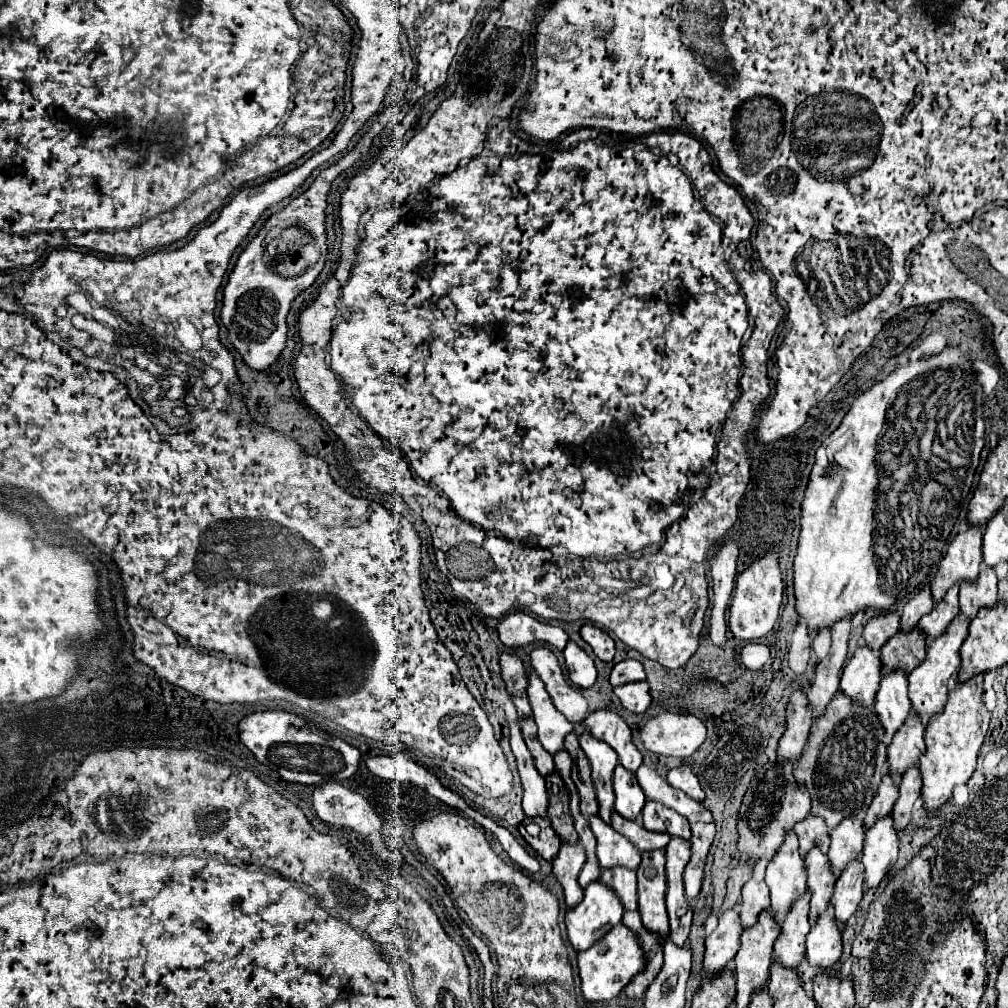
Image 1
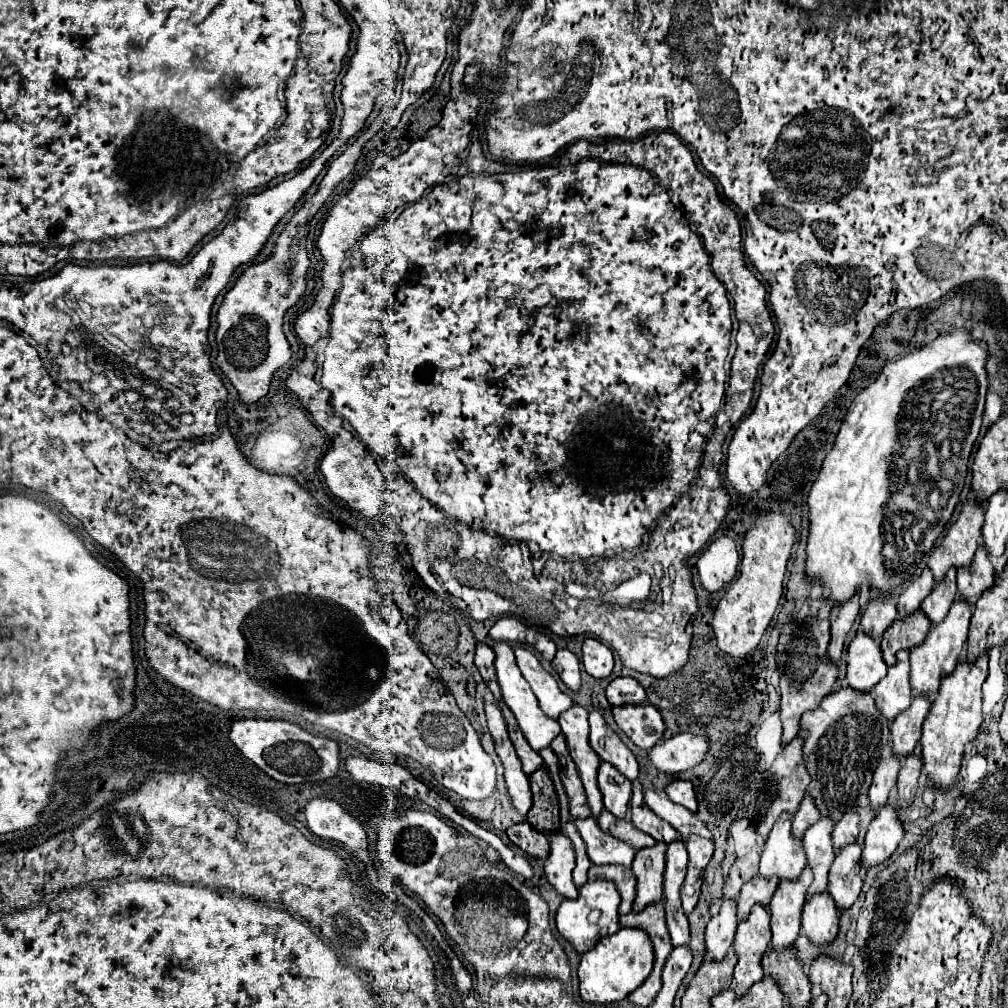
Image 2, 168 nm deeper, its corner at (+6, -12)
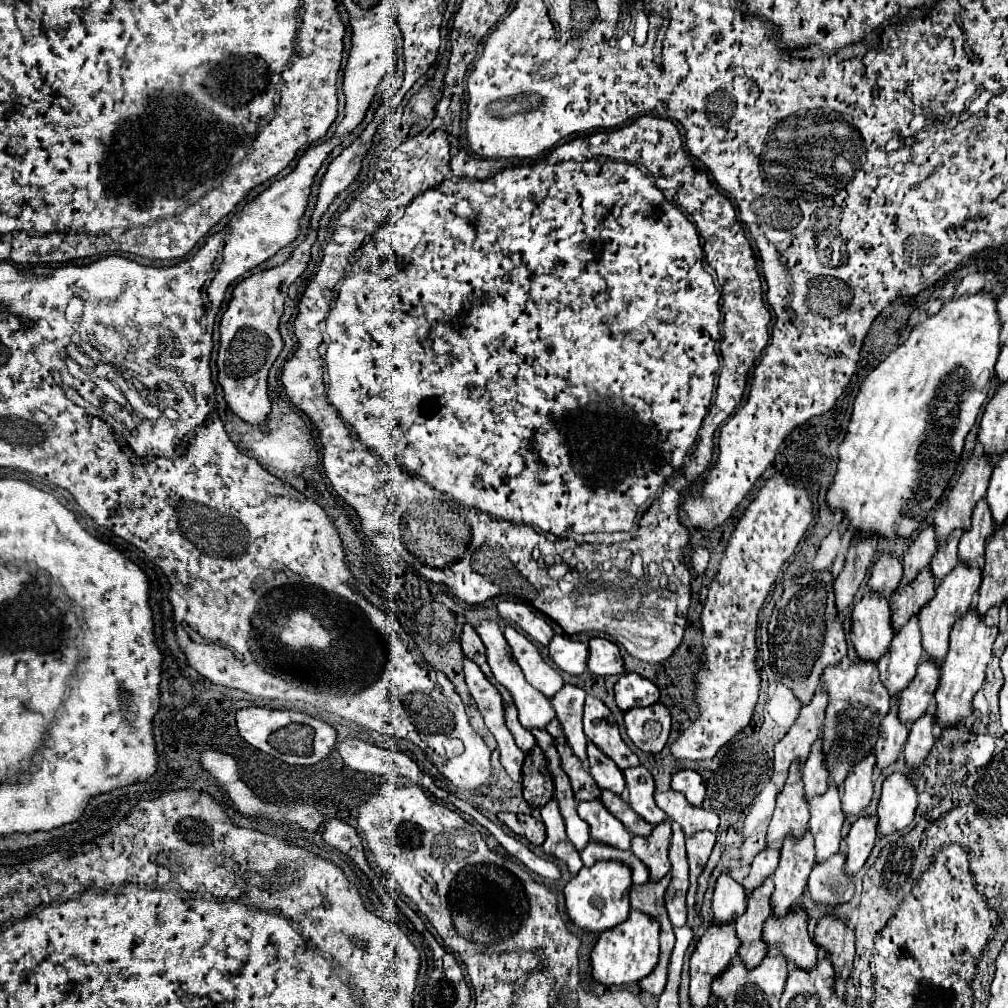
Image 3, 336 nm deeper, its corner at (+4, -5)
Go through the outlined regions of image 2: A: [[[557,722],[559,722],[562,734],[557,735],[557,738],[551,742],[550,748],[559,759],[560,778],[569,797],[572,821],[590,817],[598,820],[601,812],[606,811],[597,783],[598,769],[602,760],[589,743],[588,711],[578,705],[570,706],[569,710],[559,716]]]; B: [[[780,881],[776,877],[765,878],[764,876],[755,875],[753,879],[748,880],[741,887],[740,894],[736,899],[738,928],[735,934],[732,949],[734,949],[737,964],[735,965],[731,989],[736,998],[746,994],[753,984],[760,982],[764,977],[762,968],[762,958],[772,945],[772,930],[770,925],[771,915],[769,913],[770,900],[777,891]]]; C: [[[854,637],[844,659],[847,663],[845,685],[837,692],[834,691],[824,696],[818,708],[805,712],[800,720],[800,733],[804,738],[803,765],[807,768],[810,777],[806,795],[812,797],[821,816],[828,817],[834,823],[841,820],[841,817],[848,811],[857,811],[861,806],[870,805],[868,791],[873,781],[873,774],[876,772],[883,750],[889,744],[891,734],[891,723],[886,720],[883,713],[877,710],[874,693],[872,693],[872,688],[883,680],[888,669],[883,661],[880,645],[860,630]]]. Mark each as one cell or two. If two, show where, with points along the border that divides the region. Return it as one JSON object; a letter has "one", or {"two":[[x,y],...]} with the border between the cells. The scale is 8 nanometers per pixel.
{"A":{"two":[[563,733],[566,739],[567,751],[578,771],[592,816]]},"B":{"two":[[768,908],[757,904],[740,921]]},"C":{"two":[[845,685],[859,691],[871,691]]}}

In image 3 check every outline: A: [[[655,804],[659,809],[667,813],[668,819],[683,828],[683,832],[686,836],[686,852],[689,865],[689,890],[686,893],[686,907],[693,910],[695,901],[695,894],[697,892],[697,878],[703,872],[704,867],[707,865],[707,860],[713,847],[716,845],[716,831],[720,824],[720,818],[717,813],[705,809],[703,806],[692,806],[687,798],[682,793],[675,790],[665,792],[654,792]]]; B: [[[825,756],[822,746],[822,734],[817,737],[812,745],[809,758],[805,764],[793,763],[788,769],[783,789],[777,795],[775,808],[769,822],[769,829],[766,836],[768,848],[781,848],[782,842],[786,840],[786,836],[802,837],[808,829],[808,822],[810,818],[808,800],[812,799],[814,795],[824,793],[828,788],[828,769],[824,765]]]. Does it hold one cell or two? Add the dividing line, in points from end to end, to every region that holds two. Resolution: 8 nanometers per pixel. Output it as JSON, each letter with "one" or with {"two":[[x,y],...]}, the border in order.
{"A":{"two":[[715,834],[710,830],[703,829],[686,837]]},"B":{"two":[[802,764],[803,787],[805,796],[808,799]]}}

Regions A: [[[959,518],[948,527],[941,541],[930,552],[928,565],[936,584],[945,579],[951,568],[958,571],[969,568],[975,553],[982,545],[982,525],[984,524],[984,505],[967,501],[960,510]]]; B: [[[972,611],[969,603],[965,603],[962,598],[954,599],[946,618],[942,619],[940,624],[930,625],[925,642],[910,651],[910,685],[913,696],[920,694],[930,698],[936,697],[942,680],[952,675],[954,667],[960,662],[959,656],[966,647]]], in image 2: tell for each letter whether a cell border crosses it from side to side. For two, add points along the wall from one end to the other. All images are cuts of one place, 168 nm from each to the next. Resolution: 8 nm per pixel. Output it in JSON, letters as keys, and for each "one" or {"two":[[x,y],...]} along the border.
{"A":"one","B":"one"}

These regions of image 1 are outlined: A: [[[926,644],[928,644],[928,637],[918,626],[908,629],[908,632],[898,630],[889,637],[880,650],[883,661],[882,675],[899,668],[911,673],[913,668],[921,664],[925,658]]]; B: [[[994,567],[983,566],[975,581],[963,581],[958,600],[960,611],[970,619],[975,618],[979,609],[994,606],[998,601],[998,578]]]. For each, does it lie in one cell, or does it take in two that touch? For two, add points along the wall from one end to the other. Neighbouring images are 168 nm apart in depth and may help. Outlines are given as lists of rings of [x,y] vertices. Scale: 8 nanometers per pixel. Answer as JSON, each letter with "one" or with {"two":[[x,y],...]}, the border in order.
{"A":"one","B":"one"}

